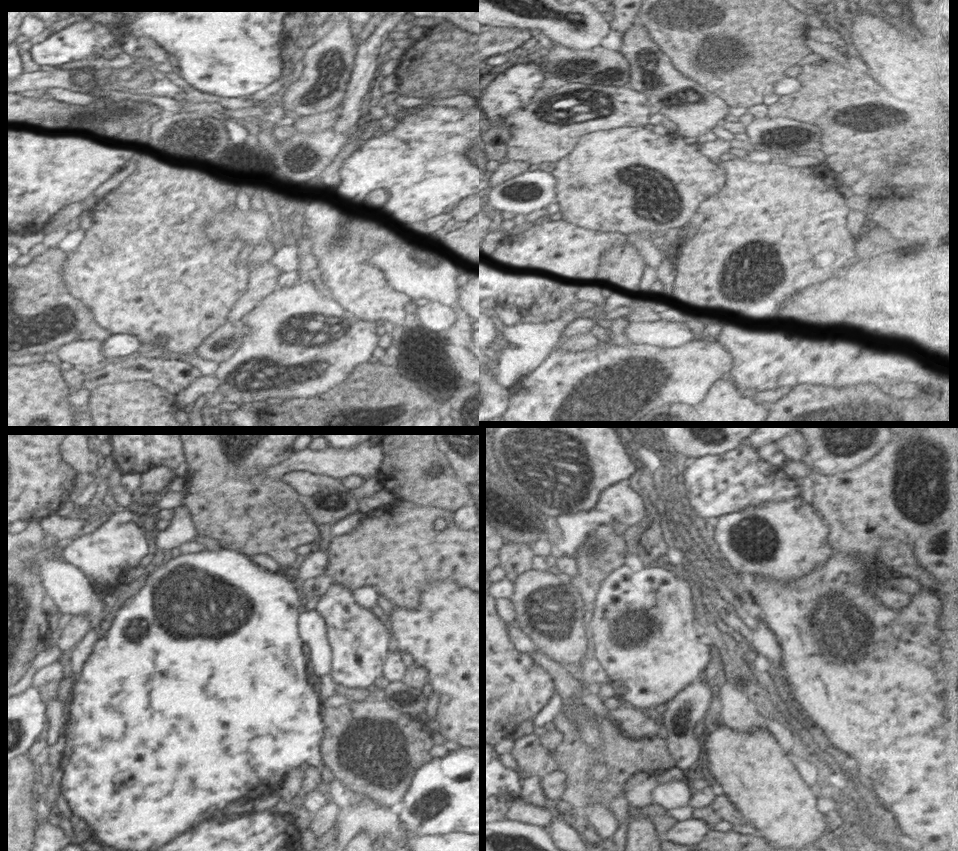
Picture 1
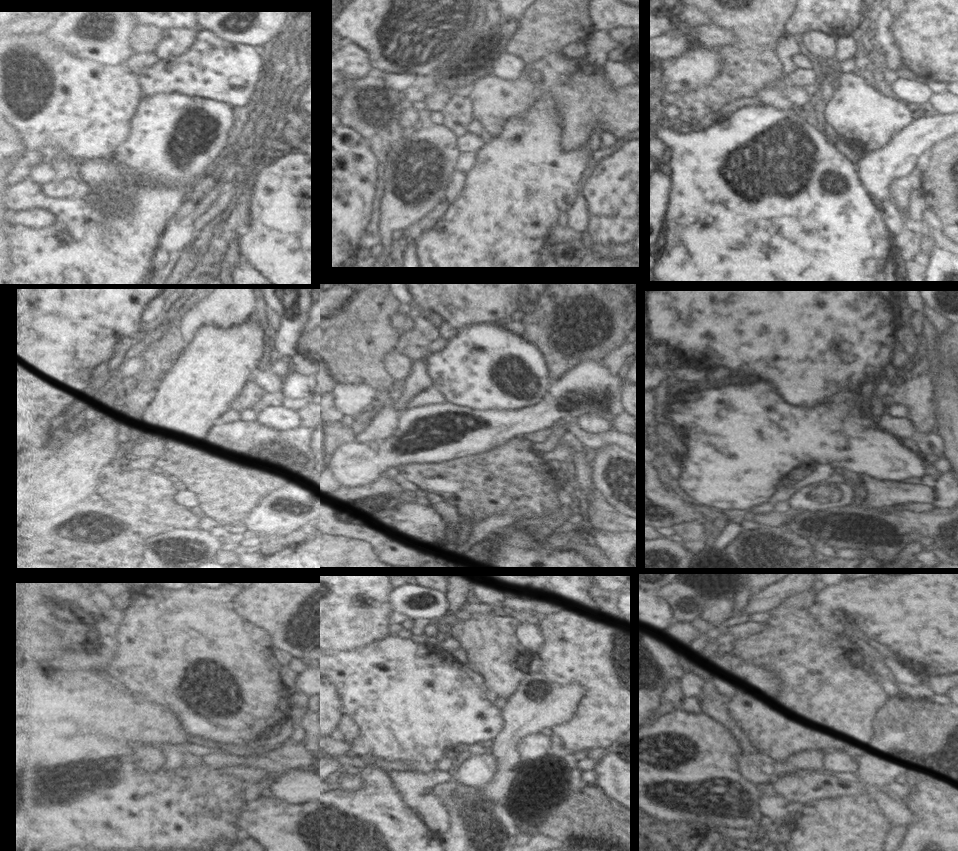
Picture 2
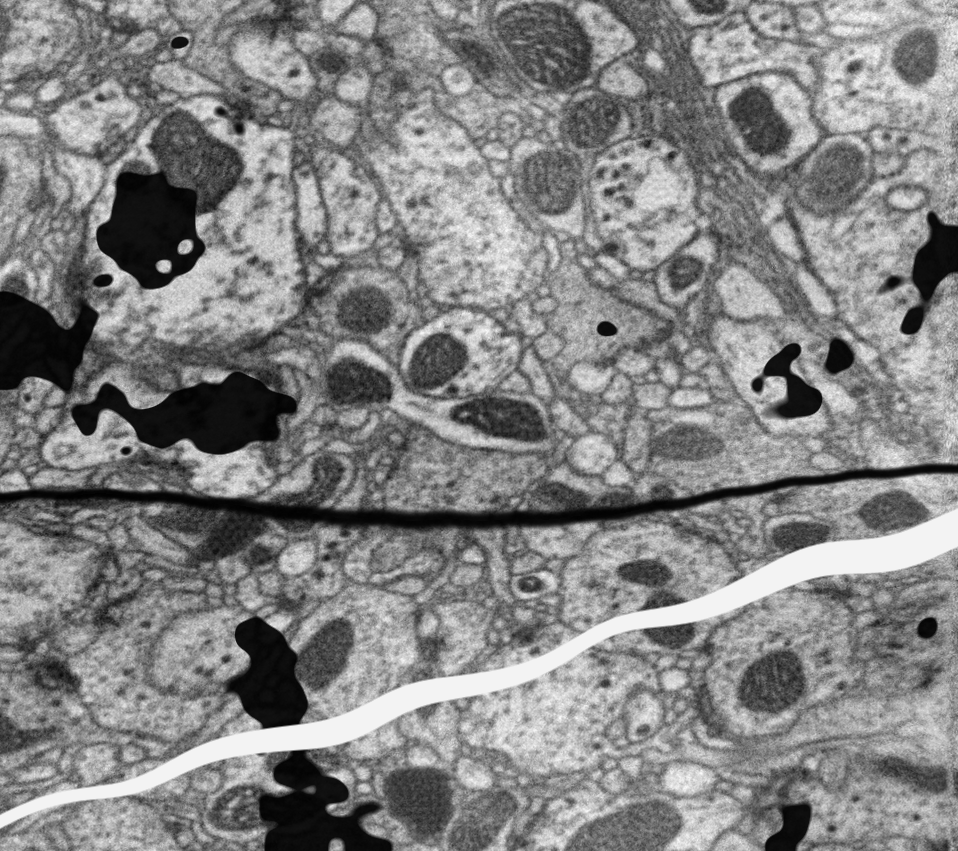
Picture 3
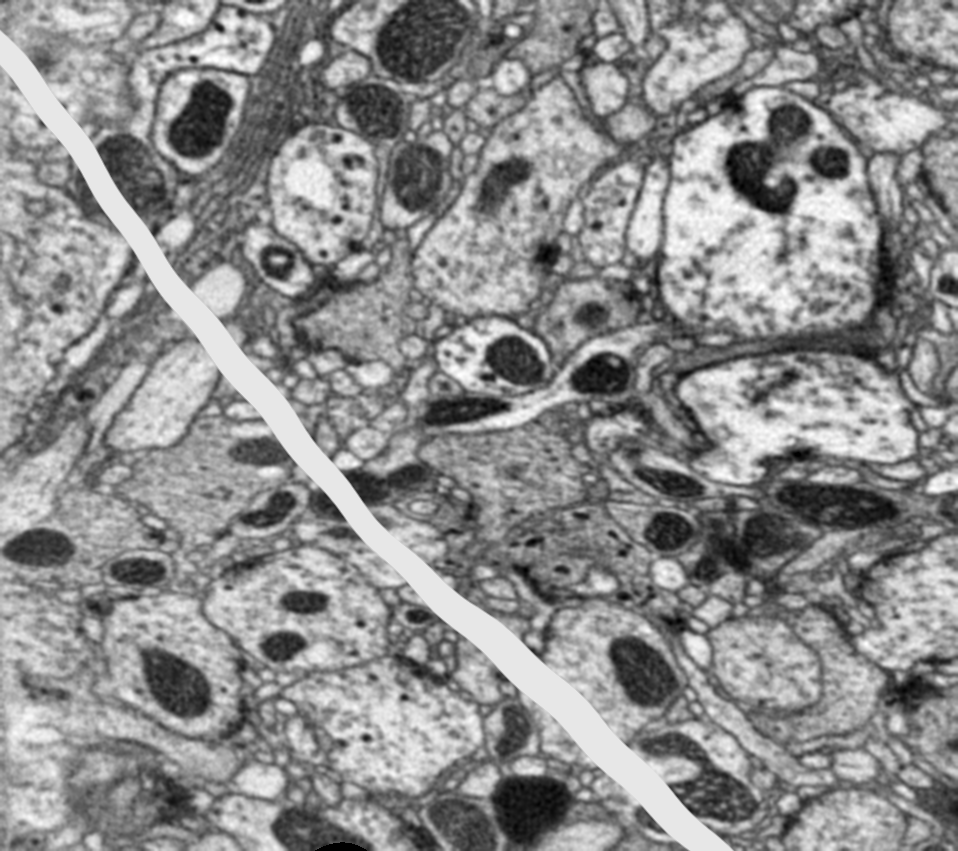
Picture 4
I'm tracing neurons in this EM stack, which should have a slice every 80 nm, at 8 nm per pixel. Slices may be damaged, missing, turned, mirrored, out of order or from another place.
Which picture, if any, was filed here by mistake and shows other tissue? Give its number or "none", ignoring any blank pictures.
none

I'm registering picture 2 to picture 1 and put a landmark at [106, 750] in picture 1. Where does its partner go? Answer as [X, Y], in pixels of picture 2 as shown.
[858, 313]

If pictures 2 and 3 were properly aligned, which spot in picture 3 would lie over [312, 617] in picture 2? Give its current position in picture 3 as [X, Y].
[663, 593]

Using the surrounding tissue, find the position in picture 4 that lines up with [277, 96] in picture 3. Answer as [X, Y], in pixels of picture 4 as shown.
[688, 94]

